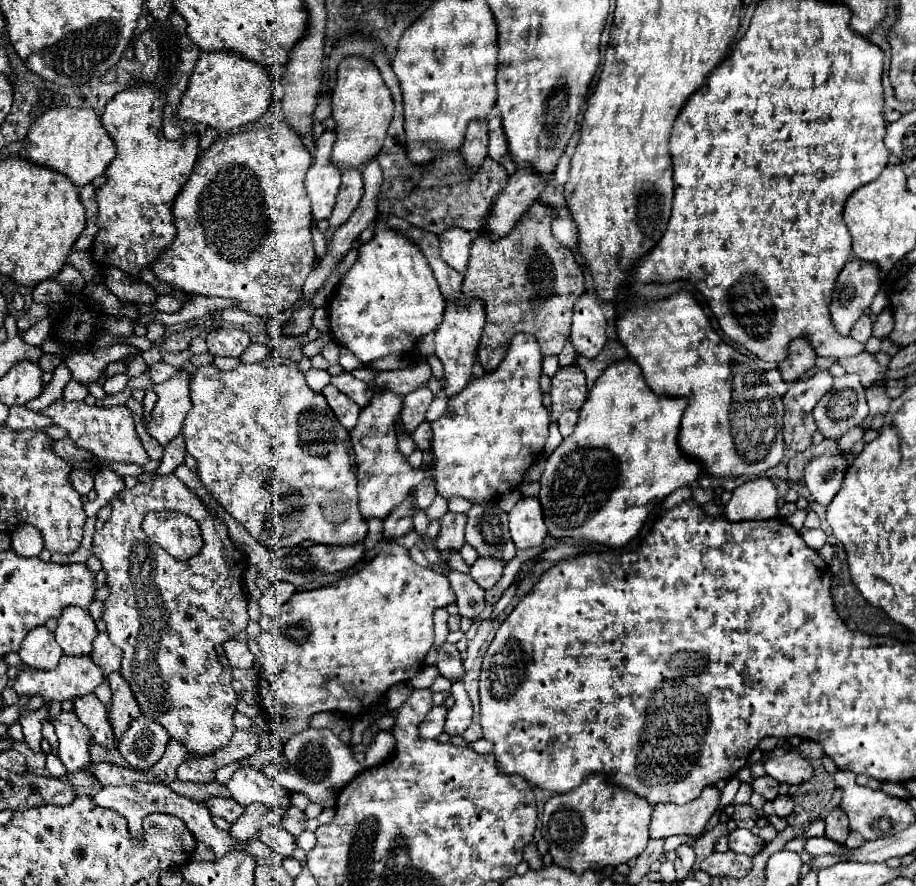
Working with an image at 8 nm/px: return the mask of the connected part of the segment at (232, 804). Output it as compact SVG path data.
M212 797L210 801L206 801L206 805L208 805L208 809L210 809L212 815L220 815L220 817L226 819L228 823L234 823L234 821L242 815L242 811L244 811L244 807L238 805L234 799Z

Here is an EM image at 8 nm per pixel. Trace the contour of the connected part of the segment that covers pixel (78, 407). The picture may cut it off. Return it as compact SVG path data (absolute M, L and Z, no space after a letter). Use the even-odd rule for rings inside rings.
M60 399L40 413L52 417L54 425L64 427L78 447L92 451L96 457L112 459L112 461L130 461L130 463L138 463L140 467L148 461L148 455L134 431L134 419L132 419L132 411L128 407L106 409L106 407L98 407L98 405L90 407L84 401L70 403L70 401Z

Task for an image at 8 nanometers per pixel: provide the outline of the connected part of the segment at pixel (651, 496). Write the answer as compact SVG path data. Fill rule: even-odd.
M626 359L612 363L594 383L586 405L578 411L578 425L570 437L546 459L546 469L540 479L540 503L548 533L556 539L572 537L586 539L606 547L624 547L638 535L650 511L660 505L678 487L690 487L698 475L700 465L680 453L676 437L680 419L686 409L684 399L660 397L640 381L640 367Z

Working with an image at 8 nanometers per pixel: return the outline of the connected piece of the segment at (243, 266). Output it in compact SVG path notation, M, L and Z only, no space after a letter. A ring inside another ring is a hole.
M285 122L278 127L218 137L198 157L188 183L174 201L178 235L168 251L152 265L156 277L190 295L234 299L242 311L258 317L274 317L292 309L316 261L310 239L313 217L304 185L310 165L310 151L302 145L300 135Z

